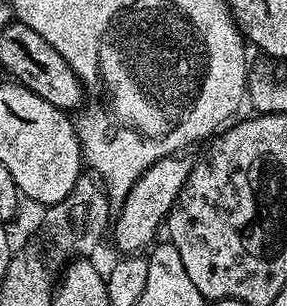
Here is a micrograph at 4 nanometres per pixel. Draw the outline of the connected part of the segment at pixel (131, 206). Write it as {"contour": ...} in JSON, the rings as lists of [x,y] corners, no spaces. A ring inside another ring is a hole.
{"contour":[[[177,155],[158,159],[148,170],[143,173],[134,183],[134,187],[126,195],[126,199],[119,202],[118,212],[114,217],[114,224],[110,229],[110,237],[116,240],[116,245],[124,255],[136,255],[147,250],[157,240],[156,232],[161,232],[162,226],[167,222],[168,212],[178,199],[186,179],[193,167],[187,156]],[[156,237],[156,238],[155,238]],[[145,248],[145,249],[144,249]]]}

